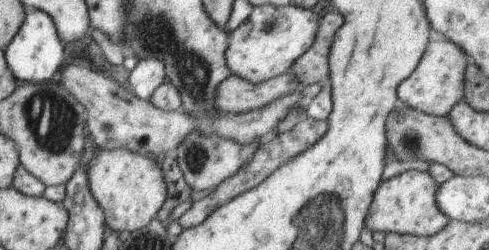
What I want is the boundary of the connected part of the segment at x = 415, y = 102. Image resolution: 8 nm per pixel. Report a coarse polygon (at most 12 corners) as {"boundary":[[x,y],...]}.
{"boundary":[[432,37],[400,103],[445,117],[463,97],[467,57]]}

